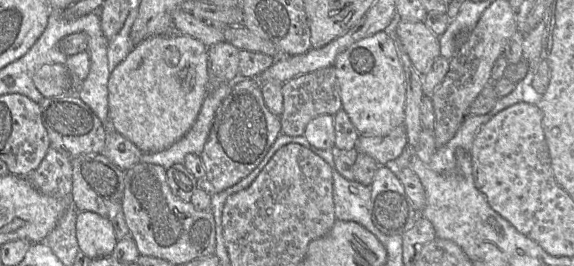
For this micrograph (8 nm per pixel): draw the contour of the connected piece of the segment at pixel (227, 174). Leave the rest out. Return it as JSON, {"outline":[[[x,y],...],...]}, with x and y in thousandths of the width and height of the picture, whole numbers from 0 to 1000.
{"outline":[[[415,293],[406,305],[401,350],[375,421],[364,511],[348,579],[361,673],[361,695],[354,711],[366,729],[382,726],[430,665],[453,617],[488,504],[490,447],[463,402],[448,293]]]}

